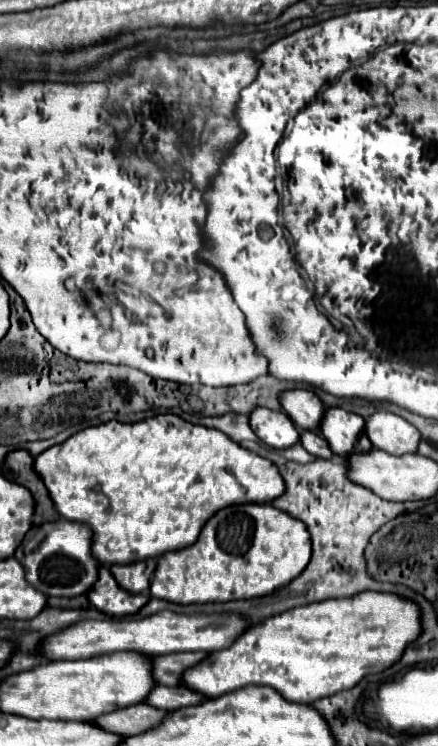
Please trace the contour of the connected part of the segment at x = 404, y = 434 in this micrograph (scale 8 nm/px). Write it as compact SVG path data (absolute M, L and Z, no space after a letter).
M377 411L365 421L365 433L373 447L391 455L415 453L421 435L403 417L389 411Z

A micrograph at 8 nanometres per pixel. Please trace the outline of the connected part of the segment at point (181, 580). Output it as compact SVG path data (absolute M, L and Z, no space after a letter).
M231 505L215 513L215 517L203 527L197 543L187 549L165 553L157 563L157 573L151 581L151 597L181 603L225 603L237 599L265 597L273 591L289 585L309 563L311 559L311 537L305 529L305 523L281 513L273 505Z

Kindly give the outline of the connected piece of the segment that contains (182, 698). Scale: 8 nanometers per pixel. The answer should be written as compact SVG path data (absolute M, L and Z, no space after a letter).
M159 685L157 689L151 689L149 695L145 697L147 705L155 709L163 709L163 711L181 709L185 705L195 705L201 701L203 697L195 691L189 691L185 687L163 687L163 685Z

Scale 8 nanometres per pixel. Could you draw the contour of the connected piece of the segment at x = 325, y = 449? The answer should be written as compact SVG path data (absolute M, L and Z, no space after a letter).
M303 431L299 435L299 441L301 445L315 457L321 457L321 459L331 459L331 449L327 445L327 441L317 433L317 431Z

